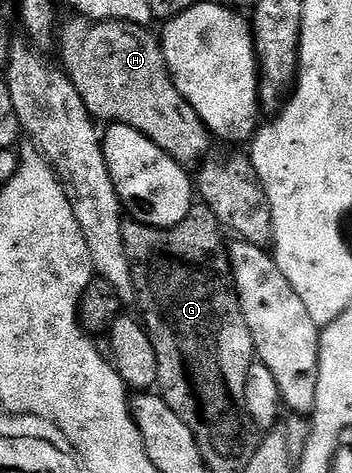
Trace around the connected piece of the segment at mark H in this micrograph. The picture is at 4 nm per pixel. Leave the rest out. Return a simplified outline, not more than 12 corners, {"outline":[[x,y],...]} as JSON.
{"outline":[[126,20],[64,21],[59,64],[94,121],[175,163],[211,133],[160,39]]}

